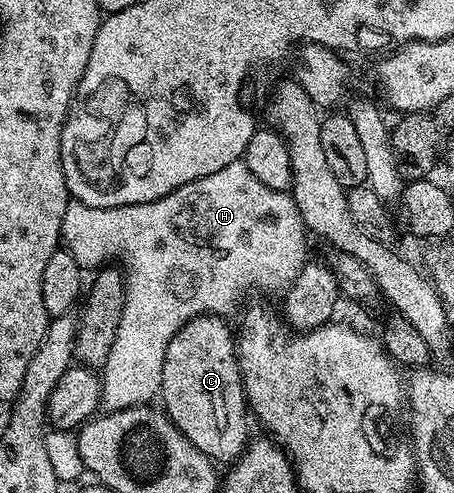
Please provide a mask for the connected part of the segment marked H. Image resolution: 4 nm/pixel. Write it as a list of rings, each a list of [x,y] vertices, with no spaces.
[[[243,163],[228,165],[212,173],[209,177],[203,177],[192,185],[184,185],[183,188],[176,189],[173,193],[168,193],[163,199],[152,201],[146,205],[128,205],[122,209],[92,209],[86,205],[70,204],[61,224],[61,241],[64,248],[85,271],[93,268],[93,270],[96,270],[98,267],[116,263],[123,270],[123,280],[125,282],[125,302],[123,303],[119,327],[115,335],[115,343],[111,343],[111,355],[107,355],[107,363],[99,373],[102,406],[109,411],[148,406],[148,401],[160,394],[161,376],[163,375],[163,363],[167,355],[167,347],[178,331],[185,328],[194,319],[197,319],[193,317],[199,316],[200,313],[209,312],[215,313],[214,315],[230,315],[229,313],[233,313],[237,309],[237,300],[240,297],[247,296],[252,289],[262,289],[265,293],[277,293],[279,291],[281,293],[287,290],[306,265],[305,237],[307,238],[307,230],[293,201],[284,192],[273,192],[261,185],[252,176],[246,164]]]

